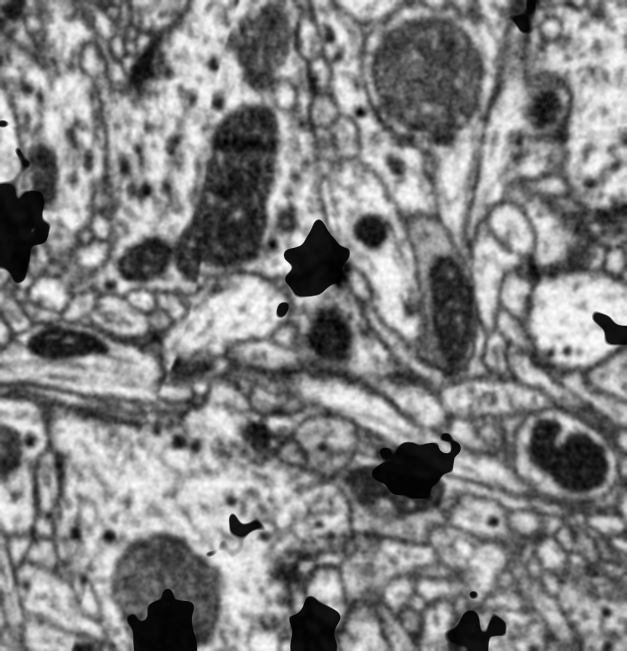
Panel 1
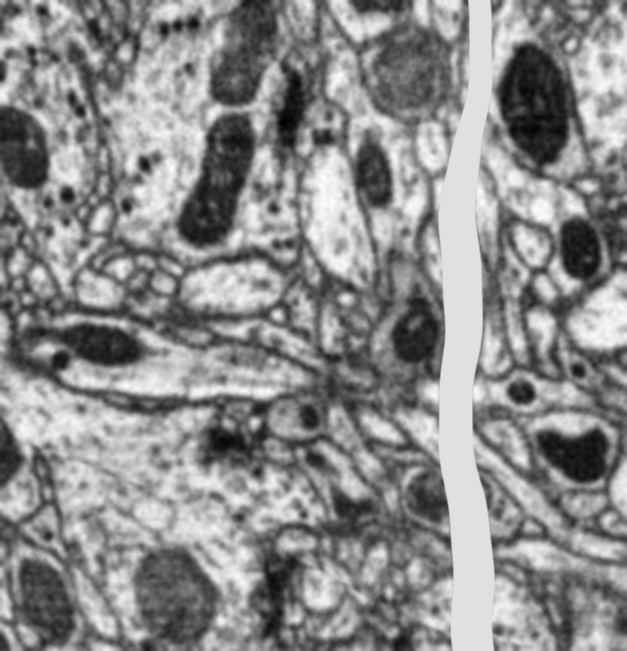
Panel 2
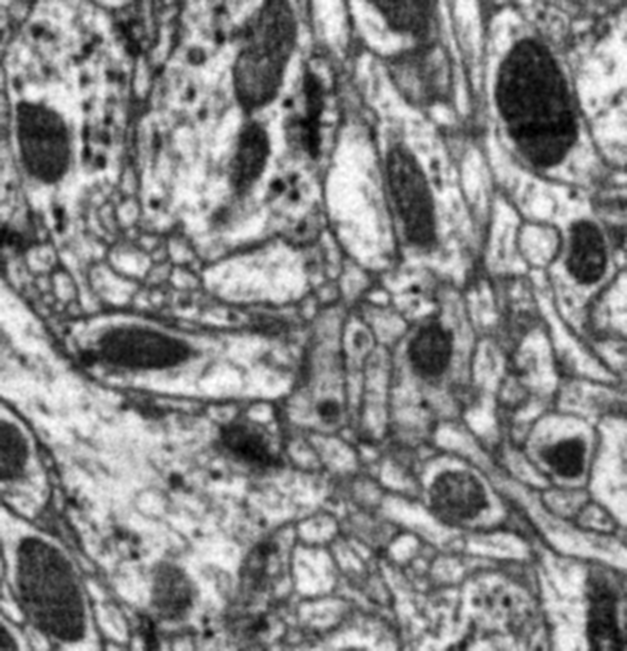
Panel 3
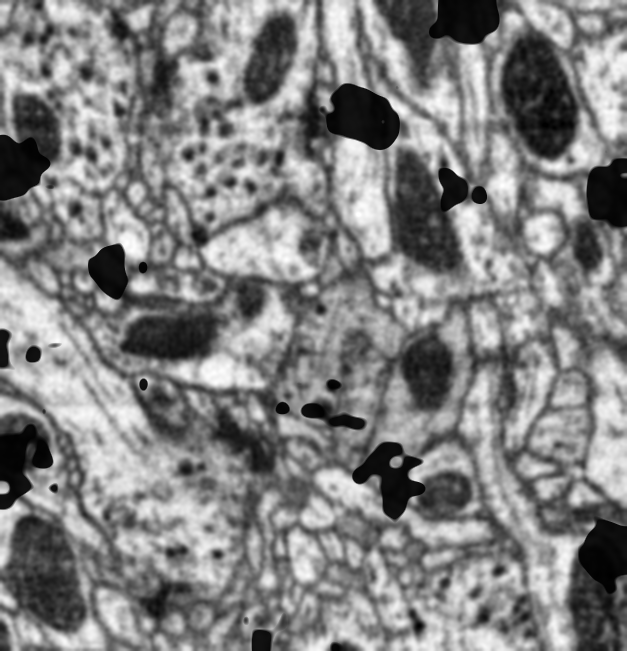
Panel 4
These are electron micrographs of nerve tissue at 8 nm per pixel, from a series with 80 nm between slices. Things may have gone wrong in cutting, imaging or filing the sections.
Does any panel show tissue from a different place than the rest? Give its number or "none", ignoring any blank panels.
none

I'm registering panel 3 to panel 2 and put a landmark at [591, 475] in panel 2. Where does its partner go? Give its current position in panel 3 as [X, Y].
[577, 480]

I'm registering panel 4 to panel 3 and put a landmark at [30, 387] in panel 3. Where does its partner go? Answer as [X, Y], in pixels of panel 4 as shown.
[59, 386]

